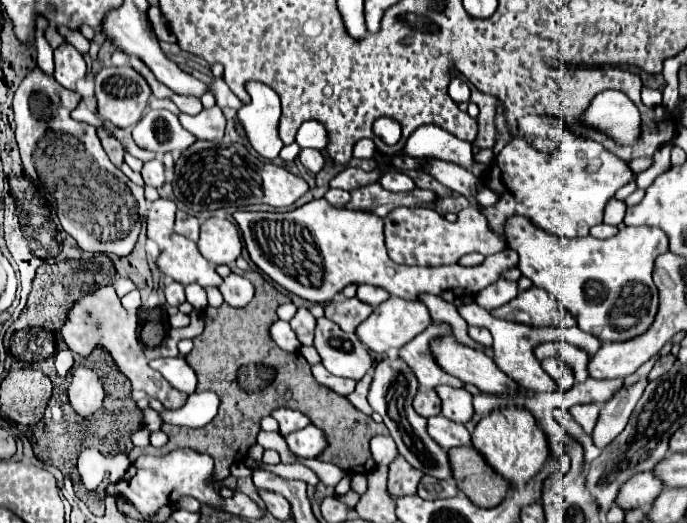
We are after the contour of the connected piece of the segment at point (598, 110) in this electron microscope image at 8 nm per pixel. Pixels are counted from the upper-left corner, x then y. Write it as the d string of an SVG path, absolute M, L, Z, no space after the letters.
M602 91L582 115L582 121L594 129L606 131L614 141L628 145L638 141L640 115L634 103L620 91Z

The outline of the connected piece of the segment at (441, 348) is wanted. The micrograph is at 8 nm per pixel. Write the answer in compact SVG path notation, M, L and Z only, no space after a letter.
M438 335L438 337L432 337L432 341L430 341L430 353L432 353L436 365L442 367L442 371L450 373L452 377L458 377L464 383L476 385L480 391L486 391L486 393L516 393L518 391L518 385L512 379L508 379L496 367L496 363L492 361L490 355L486 355L486 353L482 353L478 349L472 349L468 345L458 343L454 335Z

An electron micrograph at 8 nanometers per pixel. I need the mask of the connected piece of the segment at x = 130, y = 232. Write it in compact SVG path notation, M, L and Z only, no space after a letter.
M40 69L28 73L14 93L16 141L22 165L30 181L40 185L64 231L76 239L82 251L92 255L128 255L140 233L138 205L128 191L128 177L104 155L96 129L70 117L78 101L78 93L64 89Z

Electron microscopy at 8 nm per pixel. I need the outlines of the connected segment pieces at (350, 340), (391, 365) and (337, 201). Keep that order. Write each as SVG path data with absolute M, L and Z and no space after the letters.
M326 317L316 319L314 347L322 359L322 365L332 375L360 381L372 369L372 357L358 337L354 333L344 333Z
M384 357L374 369L374 381L370 385L368 403L378 415L382 415L384 425L388 427L398 451L404 455L404 459L412 467L416 467L418 471L432 475L436 479L452 481L448 453L442 447L438 447L438 443L434 443L434 439L426 431L426 419L420 417L412 407L416 393L418 393L418 381L416 381L414 373L410 371L410 367L398 357Z
M328 189L328 193L324 195L328 203L332 203L334 207L346 207L350 201L350 193L344 189Z

